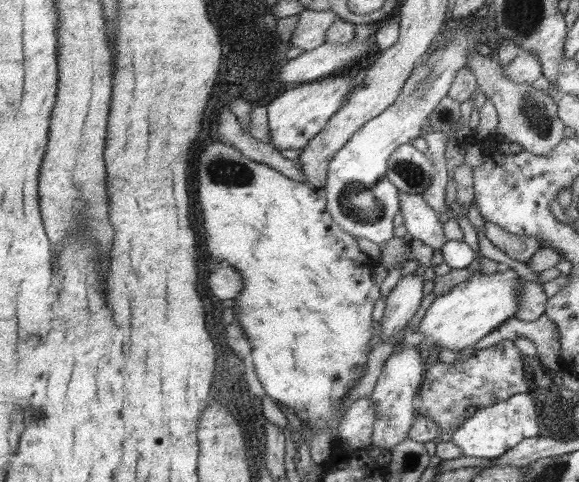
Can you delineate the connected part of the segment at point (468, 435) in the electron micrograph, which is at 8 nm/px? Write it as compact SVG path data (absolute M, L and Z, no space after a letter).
M530 392L518 393L490 407L478 410L472 418L468 418L451 434L452 443L462 450L466 457L484 457L494 459L518 445L529 437L538 437L538 421L536 421L536 403Z

